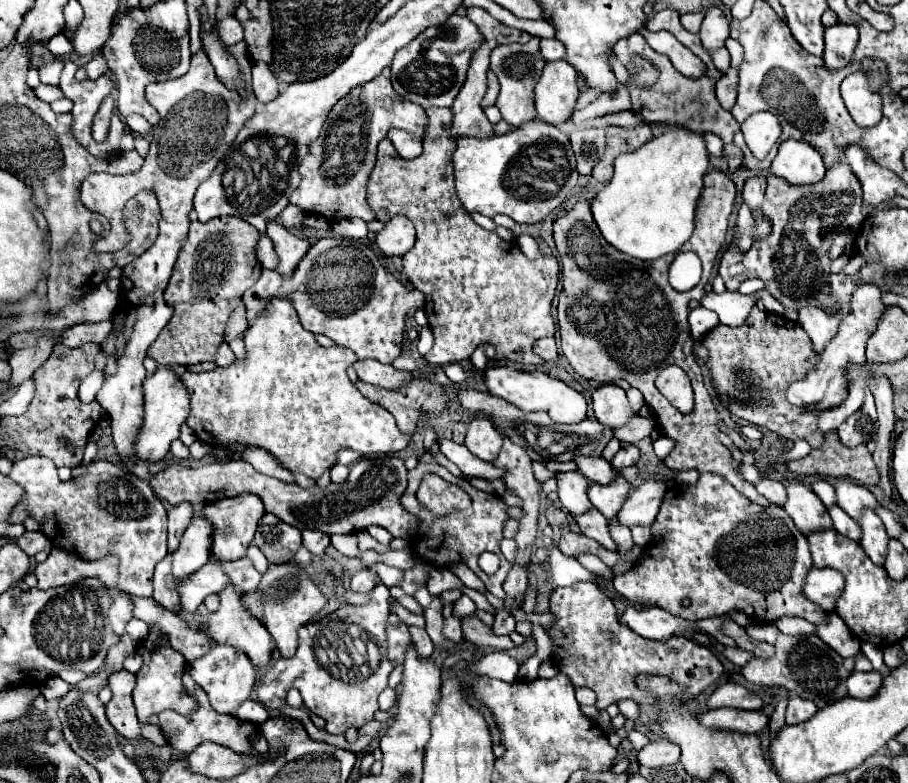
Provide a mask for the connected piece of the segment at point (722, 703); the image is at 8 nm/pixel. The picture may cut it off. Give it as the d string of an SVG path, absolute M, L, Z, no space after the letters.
M725 683L721 687L717 687L711 697L707 699L707 707L709 709L717 709L717 707L733 707L733 709L747 709L747 711L755 711L761 709L761 699L747 691L741 685L735 683Z

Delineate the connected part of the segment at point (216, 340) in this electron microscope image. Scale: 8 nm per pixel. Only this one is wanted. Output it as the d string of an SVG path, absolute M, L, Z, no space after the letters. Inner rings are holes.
M223 217L207 223L191 223L189 237L165 289L165 299L171 307L175 307L175 315L149 347L149 357L153 357L159 365L185 367L215 359L215 353L223 343L225 321L233 311L235 299L243 297L251 283L255 283L261 275L261 265L255 255L257 241L259 231L243 219ZM195 267L201 267L199 273Z

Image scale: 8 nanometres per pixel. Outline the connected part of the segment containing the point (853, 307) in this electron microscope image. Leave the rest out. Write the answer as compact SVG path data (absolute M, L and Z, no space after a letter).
M859 285L851 295L849 315L843 317L837 335L827 343L827 347L819 353L819 363L805 373L803 379L797 379L787 389L787 401L795 407L803 407L807 411L831 409L841 405L847 397L847 367L849 365L863 365L863 353L869 337L875 333L877 321L883 313L885 305L881 303L881 291L875 285Z

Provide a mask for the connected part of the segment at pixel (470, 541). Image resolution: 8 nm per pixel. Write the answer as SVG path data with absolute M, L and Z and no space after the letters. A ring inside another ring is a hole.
M431 461L431 463L419 463L415 469L409 471L407 493L403 493L401 503L403 503L403 507L407 507L407 511L411 511L413 515L419 515L419 521L421 521L421 535L419 535L419 539L417 539L417 543L415 543L415 551L417 551L417 555L419 555L423 561L431 561L431 563L435 563L435 565L439 565L439 567L449 567L449 565L455 563L467 563L469 569L485 583L485 587L487 587L489 593L493 593L493 595L499 597L499 599L505 599L503 581L505 581L505 577L507 577L507 573L509 573L509 569L511 569L511 563L503 557L503 553L501 553L501 549L499 549L499 543L501 543L501 539L503 539L503 525L505 525L505 521L507 521L505 503L501 501L501 497L497 497L497 495L487 495L487 493L483 493L483 491L471 487L465 479L453 477L445 467L441 467L439 463ZM425 473L437 473L437 475L443 477L445 481L463 487L463 491L467 491L467 493L471 495L473 505L471 505L469 509L465 509L465 511L455 511L455 513L451 513L451 515L439 515L439 517L437 517L433 511L425 509L425 507L417 501L417 497L415 497L417 487L419 487L419 483L421 483L421 479L423 479ZM483 551L491 551L491 553L499 555L501 567L497 569L497 573L487 575L487 573L483 573L481 567L477 565L477 559L479 559L479 555L481 555Z

